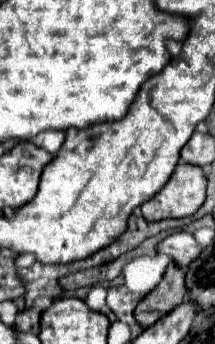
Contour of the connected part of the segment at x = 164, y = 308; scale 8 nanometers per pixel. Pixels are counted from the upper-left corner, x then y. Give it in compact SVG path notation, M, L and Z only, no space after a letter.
M169 264L163 280L157 284L157 288L151 294L147 294L137 304L133 316L139 322L139 326L149 328L161 316L165 316L175 306L179 306L185 296L187 296L187 292L185 292L185 274L175 264Z

